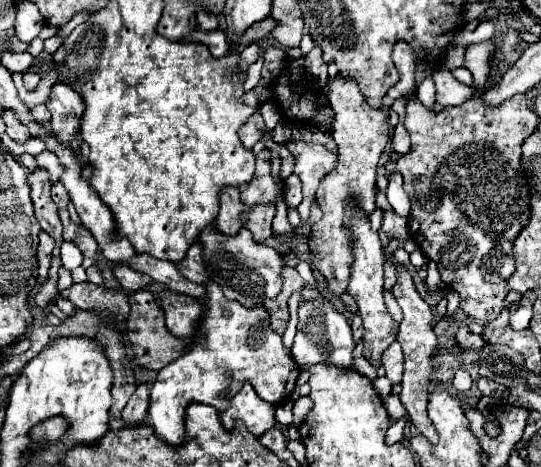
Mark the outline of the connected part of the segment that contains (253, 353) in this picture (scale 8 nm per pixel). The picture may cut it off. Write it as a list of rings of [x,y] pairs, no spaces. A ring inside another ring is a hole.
[[[213,281],[207,283],[207,305],[205,317],[199,323],[199,335],[191,343],[189,351],[179,359],[163,367],[157,375],[157,381],[151,387],[149,397],[149,421],[159,439],[169,445],[185,443],[185,409],[187,405],[203,403],[215,407],[219,413],[227,409],[227,401],[245,385],[251,383],[257,395],[273,405],[281,405],[295,389],[299,377],[299,367],[293,363],[291,349],[281,341],[281,335],[265,329],[265,339],[257,349],[247,345],[251,327],[257,321],[265,321],[267,311],[263,307],[247,309],[235,301],[225,299],[221,287]]]

